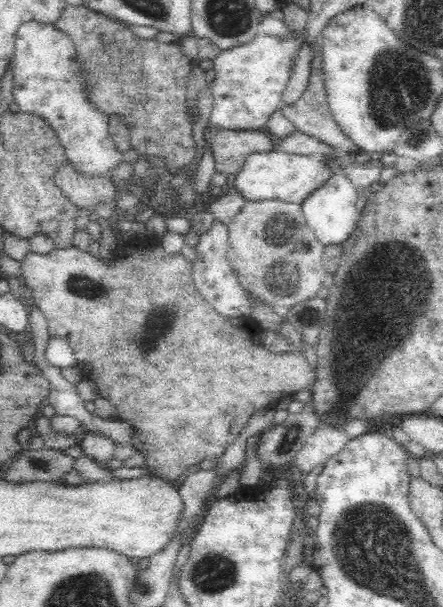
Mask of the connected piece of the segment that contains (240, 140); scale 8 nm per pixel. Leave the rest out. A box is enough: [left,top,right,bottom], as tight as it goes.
[205,129,276,177]

